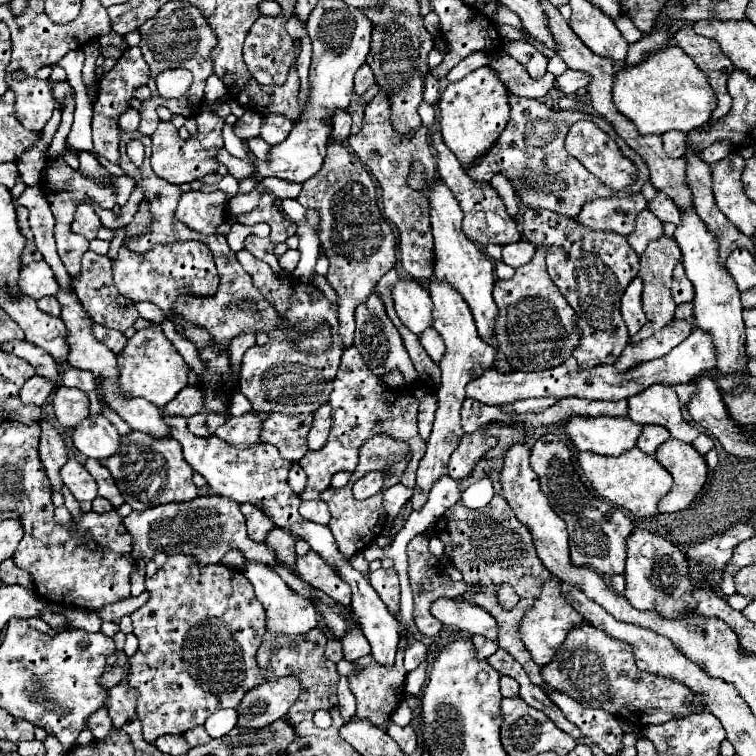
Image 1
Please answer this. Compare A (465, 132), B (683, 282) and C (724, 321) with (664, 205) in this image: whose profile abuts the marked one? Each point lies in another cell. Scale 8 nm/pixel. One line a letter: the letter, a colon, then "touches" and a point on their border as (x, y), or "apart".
A: apart
B: apart
C: touches (680, 218)

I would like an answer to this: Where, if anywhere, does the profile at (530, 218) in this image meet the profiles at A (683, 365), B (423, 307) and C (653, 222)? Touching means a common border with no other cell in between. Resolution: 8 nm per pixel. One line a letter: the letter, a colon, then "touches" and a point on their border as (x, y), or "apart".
A: touches (593, 365)
B: apart
C: touches (631, 248)

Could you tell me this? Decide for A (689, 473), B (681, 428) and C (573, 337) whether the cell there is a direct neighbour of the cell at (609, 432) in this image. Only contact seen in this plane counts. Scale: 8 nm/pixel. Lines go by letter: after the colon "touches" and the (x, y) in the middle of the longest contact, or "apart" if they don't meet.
A: apart
B: touches (634, 421)
C: apart

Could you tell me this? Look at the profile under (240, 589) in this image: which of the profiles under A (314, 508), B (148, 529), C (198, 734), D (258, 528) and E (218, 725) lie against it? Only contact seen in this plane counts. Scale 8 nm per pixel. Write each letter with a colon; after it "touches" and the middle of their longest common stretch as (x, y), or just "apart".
A: apart
B: touches (194, 559)
C: touches (192, 727)
D: apart
E: touches (216, 712)

